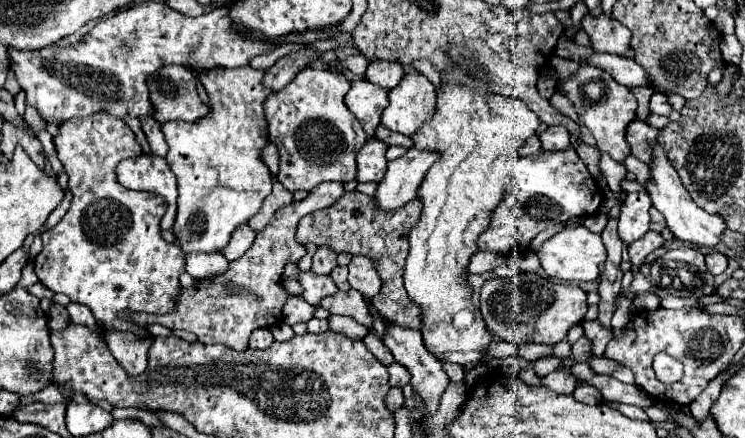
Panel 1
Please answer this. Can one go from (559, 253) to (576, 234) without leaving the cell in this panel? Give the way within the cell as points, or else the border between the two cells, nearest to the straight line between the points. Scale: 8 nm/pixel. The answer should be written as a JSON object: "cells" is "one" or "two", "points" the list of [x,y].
{"cells":"one","points":[[573,249]]}

